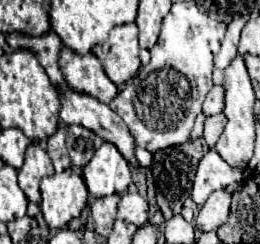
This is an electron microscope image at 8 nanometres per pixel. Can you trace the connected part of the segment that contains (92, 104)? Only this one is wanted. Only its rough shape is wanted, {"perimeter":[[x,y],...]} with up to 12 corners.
{"perimeter":[[60,86],[60,120],[112,142],[130,166],[134,138],[94,96]]}

